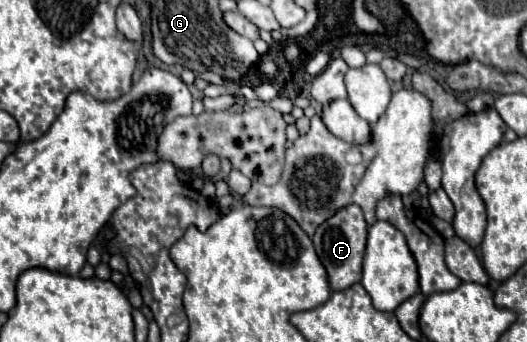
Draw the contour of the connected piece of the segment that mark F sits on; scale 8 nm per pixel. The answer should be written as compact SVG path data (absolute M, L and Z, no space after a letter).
M357 205L341 207L333 217L323 221L315 235L313 243L317 249L317 255L327 269L329 285L333 291L341 291L345 287L351 287L353 283L361 281L361 263L365 255L365 243L367 243L367 223L363 219L363 211Z

